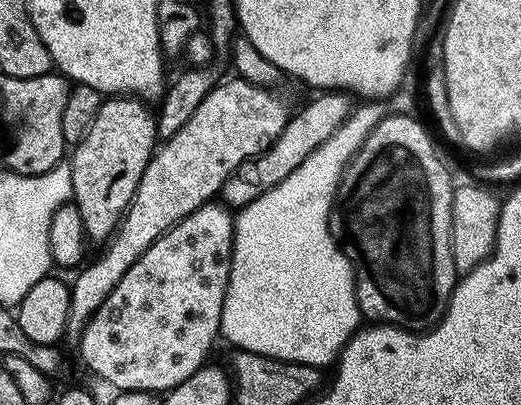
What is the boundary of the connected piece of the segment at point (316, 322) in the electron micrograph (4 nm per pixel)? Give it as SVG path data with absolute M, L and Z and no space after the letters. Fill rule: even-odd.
M373 98L360 104L363 105L354 107L331 138L312 151L283 182L245 205L236 215L233 261L220 330L220 335L224 339L226 336L234 349L324 369L325 364L332 365L336 361L354 332L362 327L353 266L329 228L329 214L345 165L366 141L367 134L389 114L386 101Z

